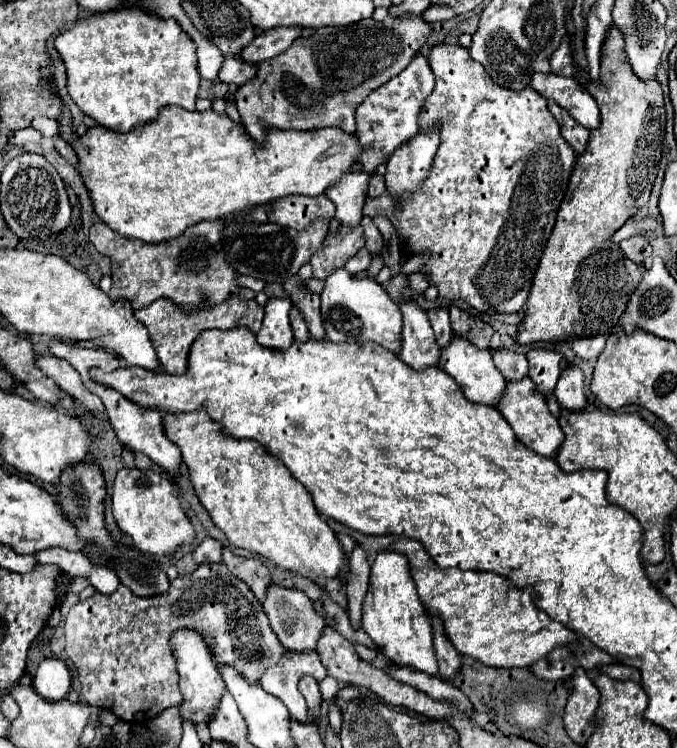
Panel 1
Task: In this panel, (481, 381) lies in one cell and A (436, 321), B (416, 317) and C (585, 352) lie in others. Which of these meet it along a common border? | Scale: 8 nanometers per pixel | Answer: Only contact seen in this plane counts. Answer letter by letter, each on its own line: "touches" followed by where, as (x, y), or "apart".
A: touches (448, 342)
B: touches (439, 357)
C: apart

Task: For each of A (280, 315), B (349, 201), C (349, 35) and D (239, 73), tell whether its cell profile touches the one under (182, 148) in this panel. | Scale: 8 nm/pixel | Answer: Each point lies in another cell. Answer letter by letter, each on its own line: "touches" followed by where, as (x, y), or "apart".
A: apart
B: touches (337, 183)
C: touches (291, 129)
D: apart

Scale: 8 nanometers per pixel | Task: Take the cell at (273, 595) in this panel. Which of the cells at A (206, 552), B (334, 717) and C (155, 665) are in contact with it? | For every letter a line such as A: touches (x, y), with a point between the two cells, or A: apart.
A: apart
B: apart
C: touches (270, 626)

